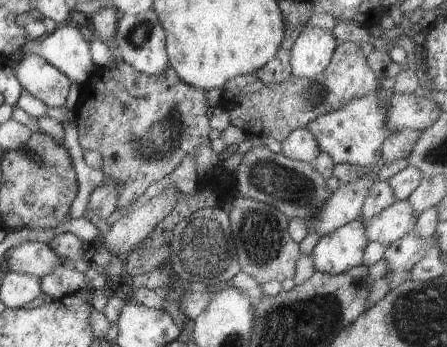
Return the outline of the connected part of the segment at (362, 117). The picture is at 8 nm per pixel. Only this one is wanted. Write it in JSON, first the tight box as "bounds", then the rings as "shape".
{"bounds":[304,89,393,169],"shape":[[[376,89],[364,97],[352,99],[346,107],[316,117],[304,127],[316,137],[320,153],[332,157],[335,165],[355,165],[367,169],[377,164],[384,141],[393,133],[386,129],[386,105],[384,95],[388,90]]]}

